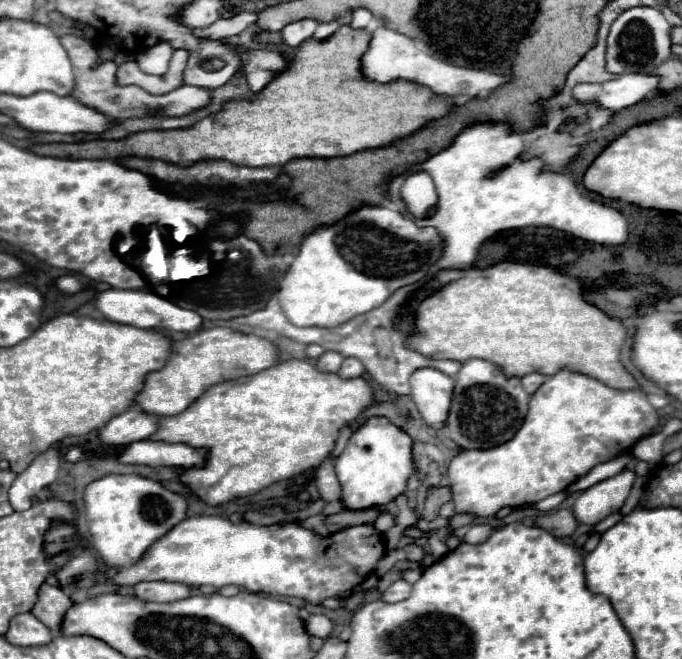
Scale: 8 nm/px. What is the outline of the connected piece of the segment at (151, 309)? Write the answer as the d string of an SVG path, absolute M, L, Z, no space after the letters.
M115 288L105 290L95 298L95 308L101 314L105 314L105 318L111 322L131 324L137 328L155 328L155 330L191 334L191 332L201 330L201 326L203 326L203 318L197 312L179 308L171 300L161 298L159 294L149 292L149 290L115 290Z

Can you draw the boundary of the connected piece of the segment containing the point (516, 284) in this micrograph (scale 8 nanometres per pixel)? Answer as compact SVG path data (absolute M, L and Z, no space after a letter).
M497 262L487 268L469 268L463 278L445 284L425 298L415 310L415 332L407 340L407 346L435 360L457 360L463 364L471 358L481 358L499 366L507 378L523 378L533 372L551 376L559 370L569 370L595 378L609 388L631 390L637 388L637 382L619 362L625 336L621 322L605 316L599 308L583 300L581 282L577 278L569 278L548 266Z

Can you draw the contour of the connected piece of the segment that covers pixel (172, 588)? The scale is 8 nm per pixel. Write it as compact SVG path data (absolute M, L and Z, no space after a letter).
M141 582L133 588L135 596L151 602L177 602L191 596L191 588L177 582Z

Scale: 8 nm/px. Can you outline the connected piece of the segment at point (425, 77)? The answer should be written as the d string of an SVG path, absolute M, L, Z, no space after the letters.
M375 28L371 30L371 42L367 52L361 56L361 66L359 66L363 78L367 82L379 82L379 84L389 84L395 80L407 80L417 86L429 88L433 94L445 94L445 96L457 96L457 94L467 94L467 96L483 96L489 94L491 90L499 88L503 80L507 80L505 74L491 74L485 70L477 68L461 68L453 64L445 64L441 60L435 60L421 52L407 36L389 30L389 28Z

